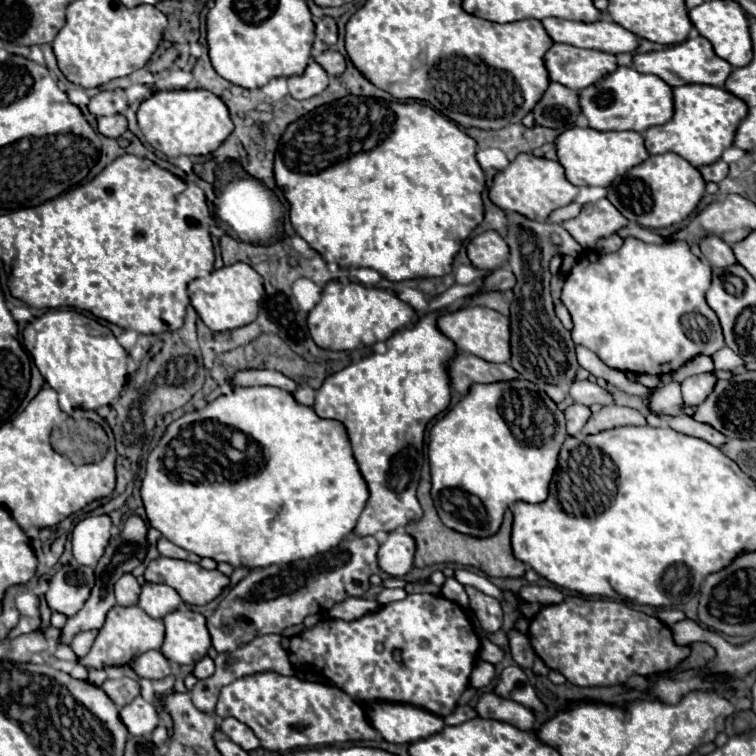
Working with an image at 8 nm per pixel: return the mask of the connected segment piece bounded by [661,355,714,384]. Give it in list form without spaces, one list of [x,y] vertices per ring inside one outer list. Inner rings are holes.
[[[700,355],[693,360],[687,362],[682,368],[678,369],[676,372],[662,375],[661,379],[665,384],[668,384],[668,382],[681,383],[682,380],[686,379],[687,377],[698,375],[704,372],[712,372],[713,370],[714,365],[711,357]]]

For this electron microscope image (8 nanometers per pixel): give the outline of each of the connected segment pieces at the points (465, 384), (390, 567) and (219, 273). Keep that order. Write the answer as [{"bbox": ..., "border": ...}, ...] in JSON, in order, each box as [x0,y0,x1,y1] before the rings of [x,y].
[{"bbox":[450,352,518,396],"border":[[[460,352],[454,358],[454,362],[450,364],[450,378],[452,378],[452,388],[458,394],[466,396],[472,384],[516,380],[518,372],[510,364],[492,364],[492,362],[486,362],[478,356]]]},{"bbox":[378,530,414,576],"border":[[[394,530],[378,550],[380,568],[390,576],[406,576],[414,566],[414,552],[414,538],[404,530]]]},{"bbox":[188,262,264,332],"border":[[[236,262],[232,266],[214,270],[204,278],[192,280],[188,286],[188,292],[190,292],[192,306],[196,308],[198,316],[204,320],[204,324],[210,330],[224,332],[224,330],[234,330],[234,328],[246,326],[256,320],[258,302],[264,294],[264,286],[262,286],[262,276],[254,268],[250,268],[244,262]]]}]

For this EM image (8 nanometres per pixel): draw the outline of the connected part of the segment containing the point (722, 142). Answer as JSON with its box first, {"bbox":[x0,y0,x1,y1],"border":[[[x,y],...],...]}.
{"bbox":[642,84,748,168],"border":[[[684,84],[674,88],[674,116],[662,126],[648,128],[642,136],[646,140],[646,150],[650,154],[674,152],[688,160],[692,166],[700,168],[720,160],[724,148],[730,148],[734,142],[736,128],[740,120],[748,114],[746,102],[730,94],[724,88],[702,86],[702,84]]]}

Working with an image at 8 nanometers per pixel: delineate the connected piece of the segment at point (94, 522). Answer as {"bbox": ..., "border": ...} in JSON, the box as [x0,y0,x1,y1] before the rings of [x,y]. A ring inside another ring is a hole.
{"bbox":[72,516,112,568],"border":[[[90,516],[76,524],[72,534],[72,552],[80,564],[90,568],[96,566],[108,546],[110,526],[112,522],[108,516]]]}

